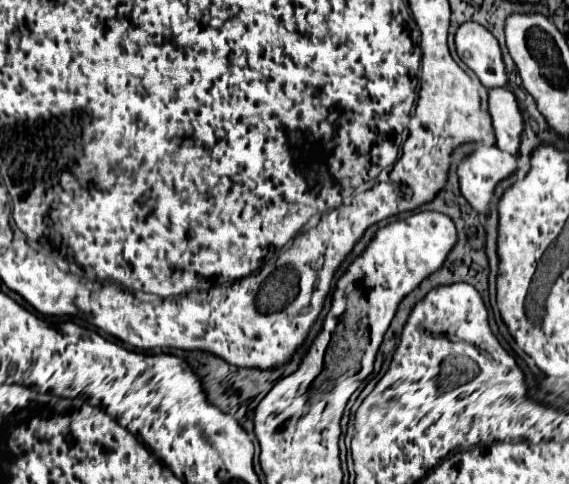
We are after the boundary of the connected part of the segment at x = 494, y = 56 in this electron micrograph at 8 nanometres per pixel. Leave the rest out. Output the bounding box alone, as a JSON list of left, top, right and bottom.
[456,23,508,87]

